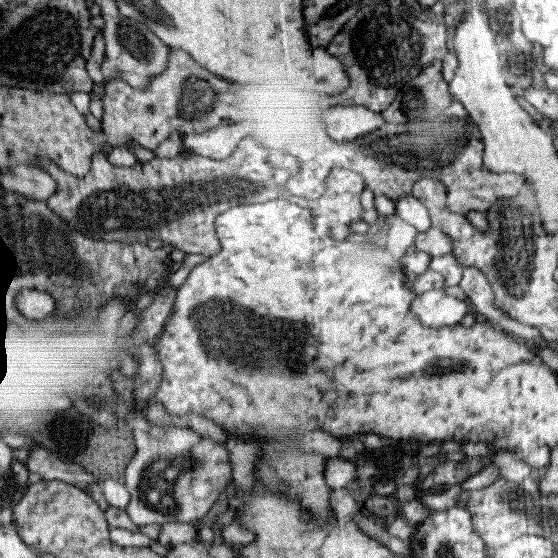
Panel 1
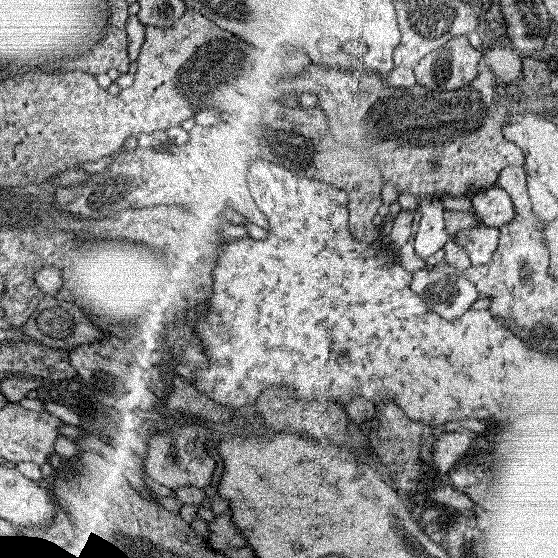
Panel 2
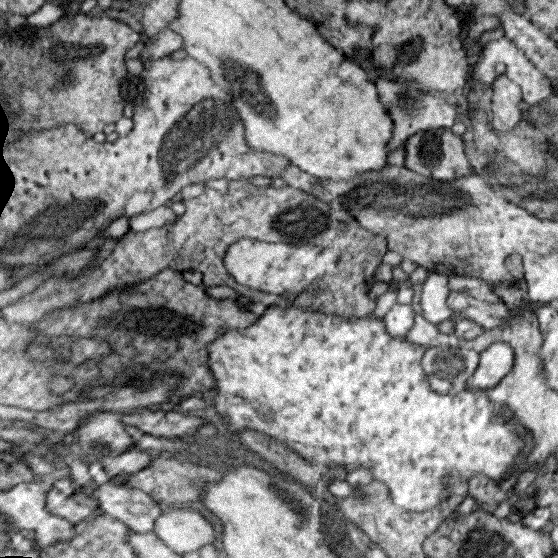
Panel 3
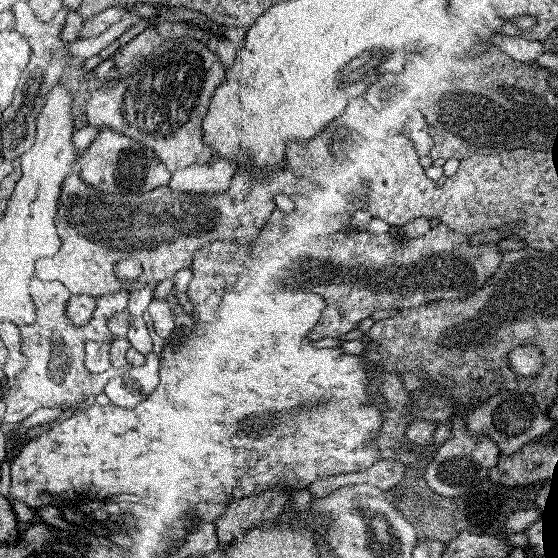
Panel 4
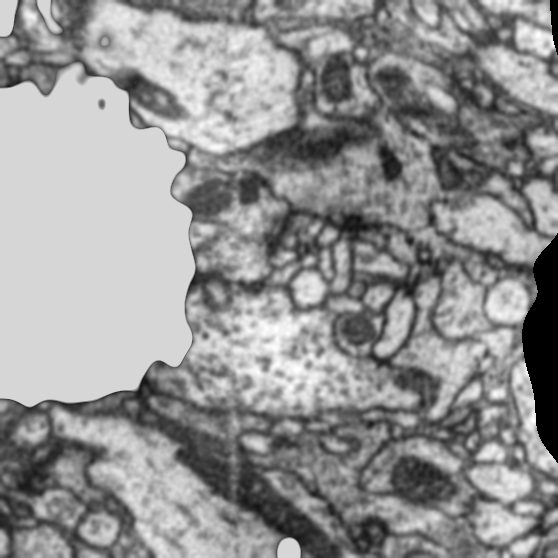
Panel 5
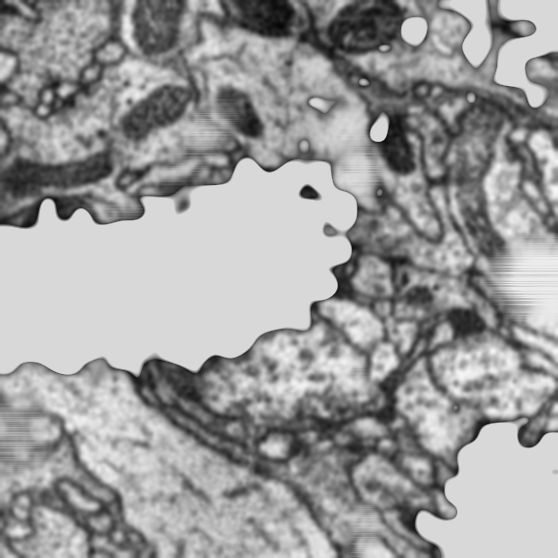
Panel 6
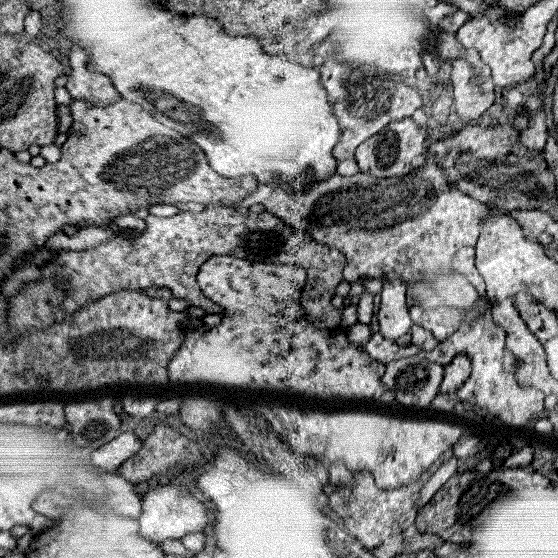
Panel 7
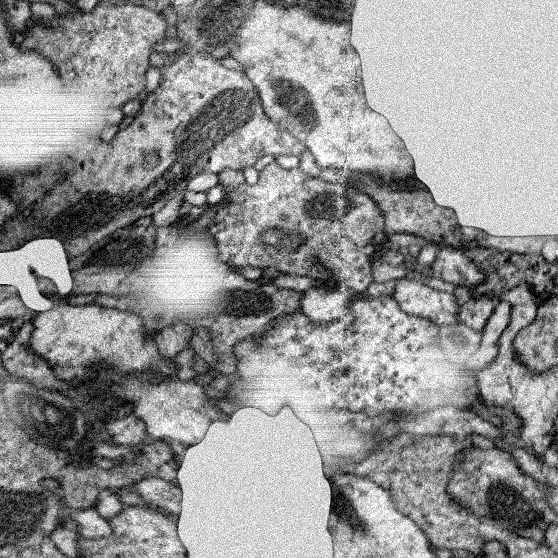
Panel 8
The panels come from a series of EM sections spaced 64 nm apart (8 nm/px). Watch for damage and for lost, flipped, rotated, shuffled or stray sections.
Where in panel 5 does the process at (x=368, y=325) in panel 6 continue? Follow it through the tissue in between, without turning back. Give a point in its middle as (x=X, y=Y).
(x=308, y=289)

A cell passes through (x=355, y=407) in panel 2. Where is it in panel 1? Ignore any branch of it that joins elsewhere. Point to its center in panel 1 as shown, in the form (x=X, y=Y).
(x=314, y=443)

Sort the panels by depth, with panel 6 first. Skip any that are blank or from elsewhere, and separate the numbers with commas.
6, 8, 5, 3, 7, 2, 4, 1

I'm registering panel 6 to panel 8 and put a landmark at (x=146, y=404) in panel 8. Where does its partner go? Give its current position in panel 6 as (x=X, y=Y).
(x=66, y=396)

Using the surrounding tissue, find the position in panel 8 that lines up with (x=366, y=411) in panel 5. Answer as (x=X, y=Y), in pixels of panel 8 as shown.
(x=460, y=424)

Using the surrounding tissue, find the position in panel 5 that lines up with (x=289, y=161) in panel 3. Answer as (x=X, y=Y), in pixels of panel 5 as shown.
(x=186, y=143)

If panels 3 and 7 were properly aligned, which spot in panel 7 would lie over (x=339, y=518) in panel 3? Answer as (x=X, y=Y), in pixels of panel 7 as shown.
(x=328, y=519)

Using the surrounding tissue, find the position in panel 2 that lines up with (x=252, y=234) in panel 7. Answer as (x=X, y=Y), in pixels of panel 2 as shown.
(x=295, y=138)

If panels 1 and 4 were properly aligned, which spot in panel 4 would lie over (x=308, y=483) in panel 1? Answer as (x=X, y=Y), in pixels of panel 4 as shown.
(x=234, y=543)

